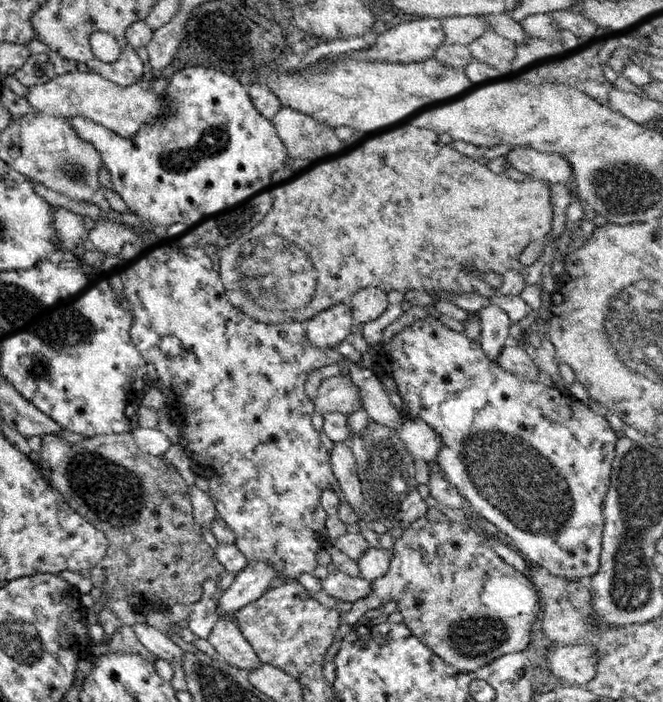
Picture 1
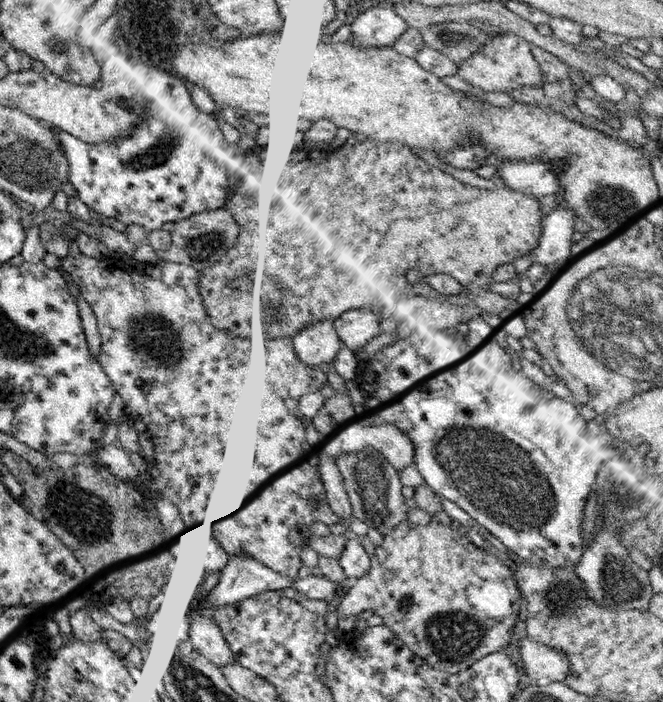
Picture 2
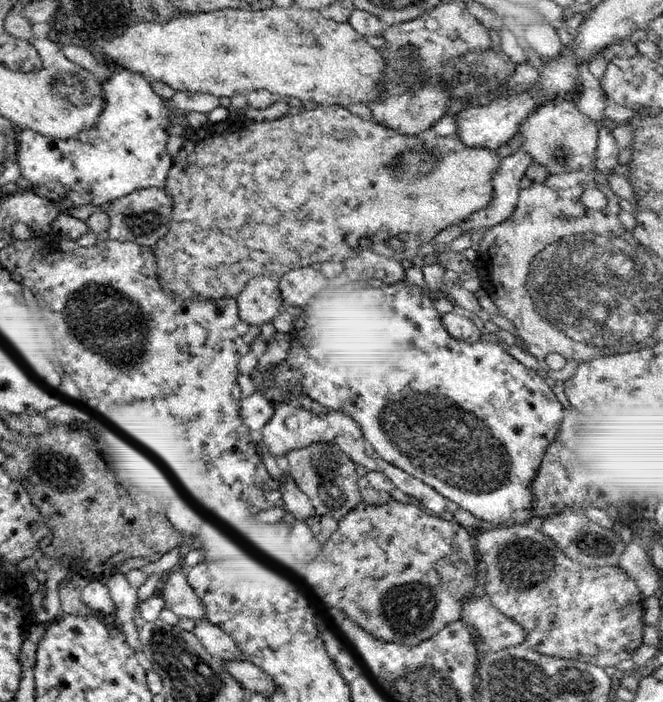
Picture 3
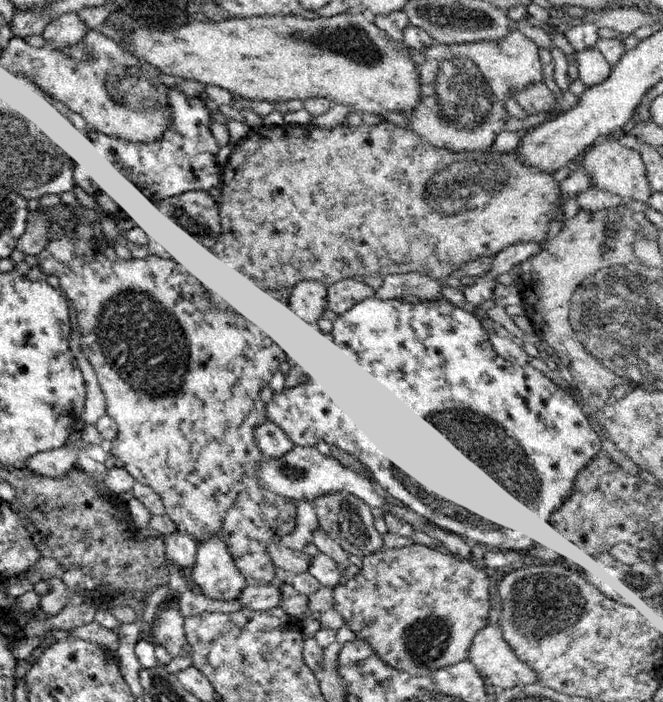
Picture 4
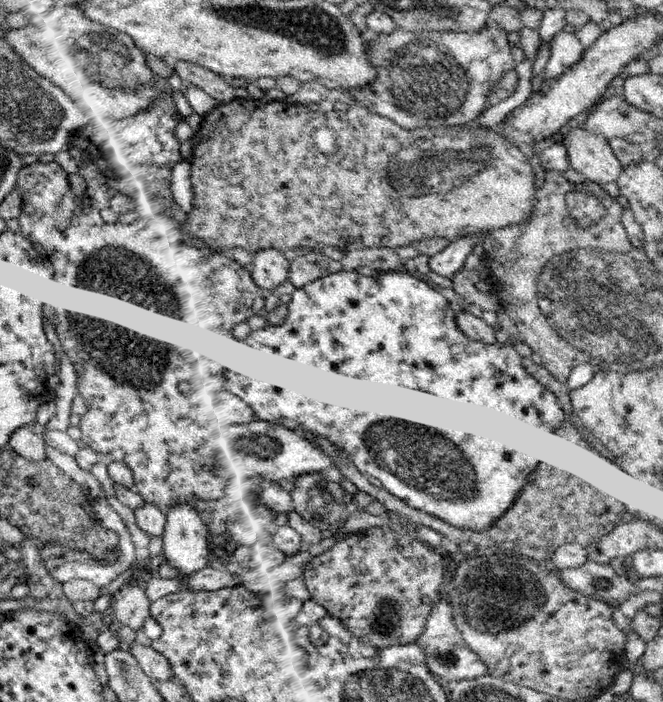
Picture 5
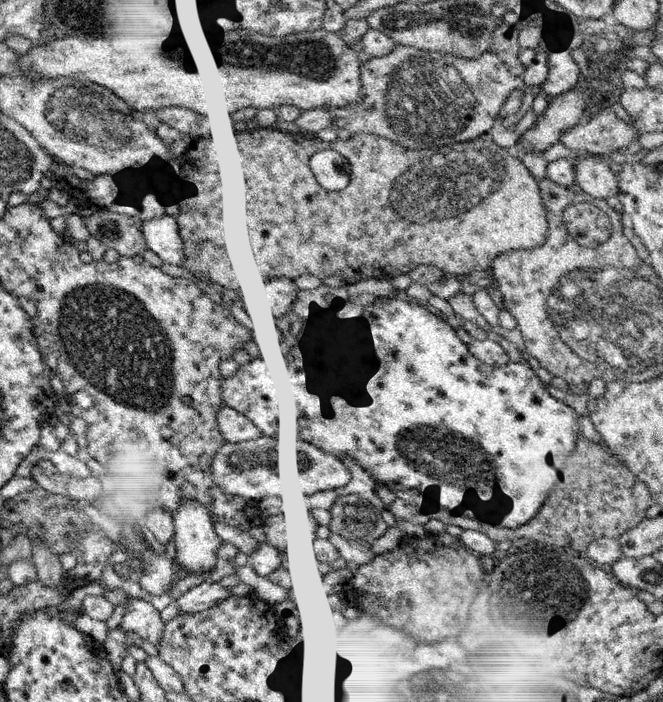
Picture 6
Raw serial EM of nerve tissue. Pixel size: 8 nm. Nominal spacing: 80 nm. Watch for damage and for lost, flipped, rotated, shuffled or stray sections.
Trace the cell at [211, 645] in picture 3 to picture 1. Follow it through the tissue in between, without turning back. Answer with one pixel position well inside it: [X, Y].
[283, 689]

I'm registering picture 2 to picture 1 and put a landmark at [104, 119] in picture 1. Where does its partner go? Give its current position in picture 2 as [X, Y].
[62, 120]

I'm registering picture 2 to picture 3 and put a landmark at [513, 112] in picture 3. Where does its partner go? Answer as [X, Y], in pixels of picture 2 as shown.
[568, 157]

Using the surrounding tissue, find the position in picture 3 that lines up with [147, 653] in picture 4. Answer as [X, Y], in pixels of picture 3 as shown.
[148, 610]

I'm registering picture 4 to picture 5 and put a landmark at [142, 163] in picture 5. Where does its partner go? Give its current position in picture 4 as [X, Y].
[173, 190]

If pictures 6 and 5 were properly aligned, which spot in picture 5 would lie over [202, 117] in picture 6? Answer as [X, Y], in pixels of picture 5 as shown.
[223, 74]

